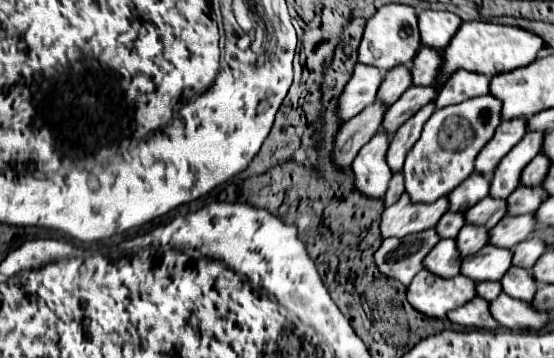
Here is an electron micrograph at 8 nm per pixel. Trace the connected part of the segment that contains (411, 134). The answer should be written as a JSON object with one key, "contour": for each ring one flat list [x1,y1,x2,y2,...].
{"contour":[[427,104,423,106,415,116,411,116,395,134,393,134,393,142,389,146,389,154,387,154,387,162,391,166,393,172,403,168,403,162,407,158,407,152,413,148,413,142,417,142,417,138,421,136,421,130,425,126,425,122,431,118,431,114,435,112,435,104]]}

